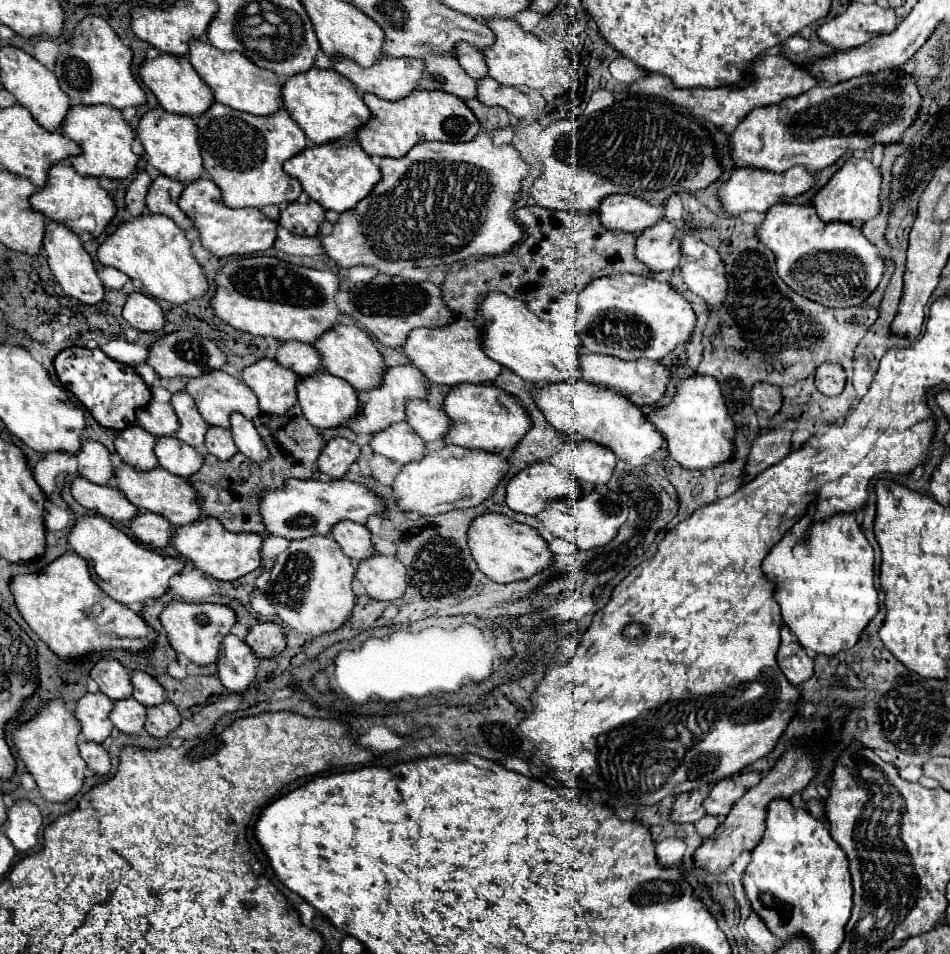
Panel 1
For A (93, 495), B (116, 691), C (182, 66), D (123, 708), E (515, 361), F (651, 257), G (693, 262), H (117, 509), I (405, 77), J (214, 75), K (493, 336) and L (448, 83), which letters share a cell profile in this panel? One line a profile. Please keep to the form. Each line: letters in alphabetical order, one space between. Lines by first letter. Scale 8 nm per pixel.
A H
B
C
D
E K
F
G
I
J
L

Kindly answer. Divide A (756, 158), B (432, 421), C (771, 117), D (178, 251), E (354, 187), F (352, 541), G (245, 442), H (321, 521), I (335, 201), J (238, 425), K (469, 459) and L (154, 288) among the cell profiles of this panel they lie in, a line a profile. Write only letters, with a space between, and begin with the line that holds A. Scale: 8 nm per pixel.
A C
B
D L
E I
F
G J
H
K

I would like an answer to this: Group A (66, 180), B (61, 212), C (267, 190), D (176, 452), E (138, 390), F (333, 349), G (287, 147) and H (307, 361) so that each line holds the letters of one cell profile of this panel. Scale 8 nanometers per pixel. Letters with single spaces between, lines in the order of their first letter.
A B
C G
D
E
F
H

